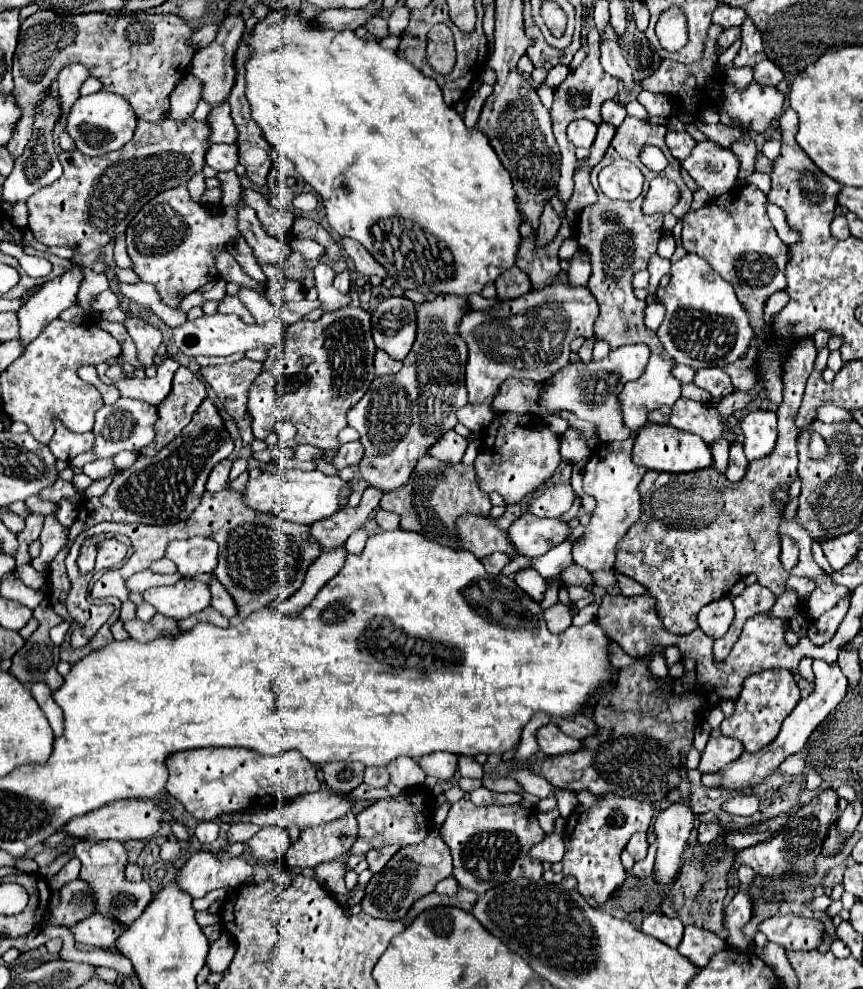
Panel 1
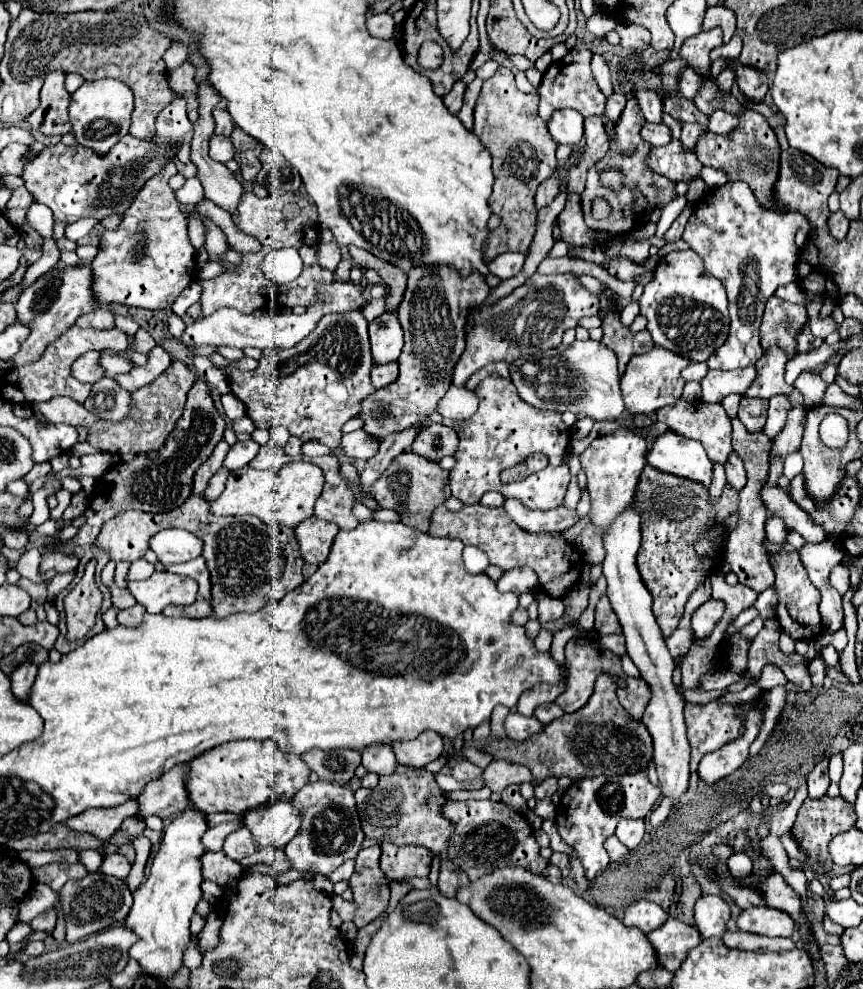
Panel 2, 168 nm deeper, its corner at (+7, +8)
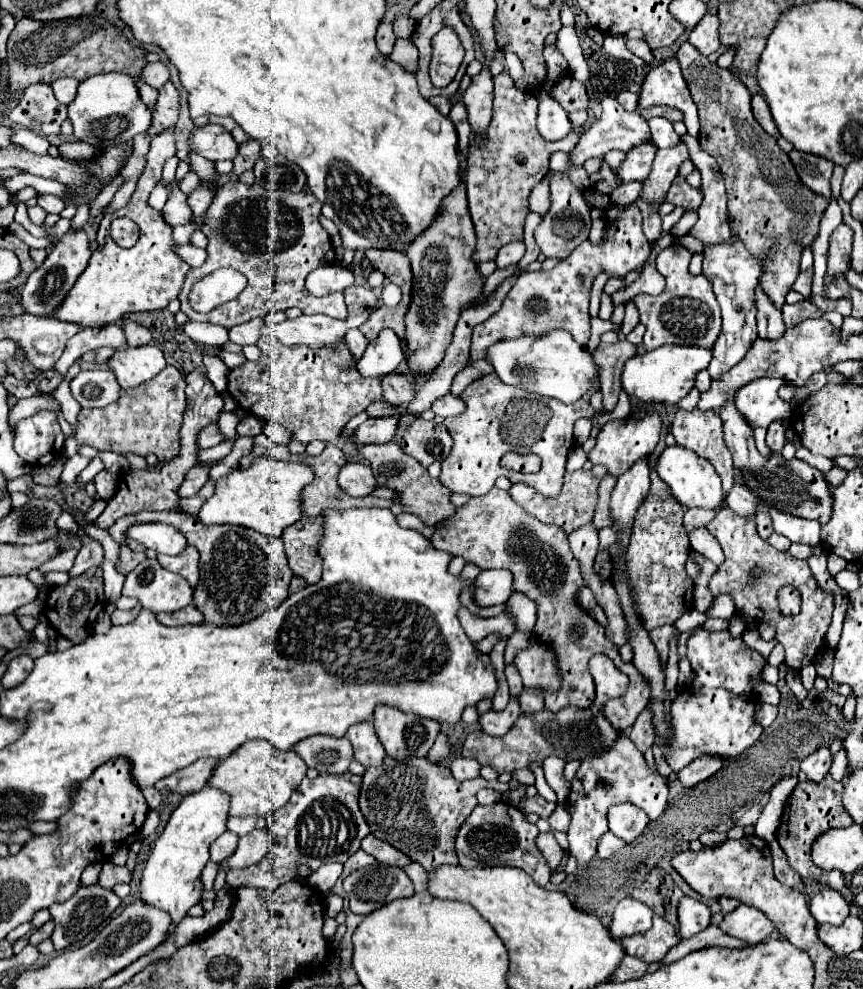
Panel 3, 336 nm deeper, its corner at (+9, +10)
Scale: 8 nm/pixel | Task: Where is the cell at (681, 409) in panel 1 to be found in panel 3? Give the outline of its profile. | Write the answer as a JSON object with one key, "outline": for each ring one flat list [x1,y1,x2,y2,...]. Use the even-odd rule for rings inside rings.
{"outline":[[699,409,675,413,671,433,677,445,695,451,699,457,705,457,723,479,725,495,733,487,733,460,729,449,725,449,721,437,721,419,715,411,701,413]]}

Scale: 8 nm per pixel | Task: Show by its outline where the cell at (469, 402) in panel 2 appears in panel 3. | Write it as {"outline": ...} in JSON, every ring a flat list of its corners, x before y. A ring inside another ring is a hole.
{"outline":[[443,395,443,397,439,397,435,403,433,403,433,413,435,415,439,415,439,417,453,417,453,415,459,415,459,413,463,413,465,411,465,403,459,399,459,397,455,397,455,395]]}

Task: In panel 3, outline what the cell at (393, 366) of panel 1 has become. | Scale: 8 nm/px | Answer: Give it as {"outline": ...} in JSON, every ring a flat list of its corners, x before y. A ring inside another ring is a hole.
{"outline":[[391,373,381,381,383,381,383,399,389,401,391,405,409,405,413,401,415,385,407,377,401,377,401,373]]}

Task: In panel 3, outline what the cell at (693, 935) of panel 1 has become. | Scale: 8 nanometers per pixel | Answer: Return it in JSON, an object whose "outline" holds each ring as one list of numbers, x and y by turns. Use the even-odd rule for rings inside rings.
{"outline":[[655,915,653,917,653,927,645,933,637,933,633,937,621,937,615,939,627,955,637,957,645,963,653,963,653,961,661,961,661,957,665,957,665,953,677,945,679,937,675,927,671,927,663,917]]}

